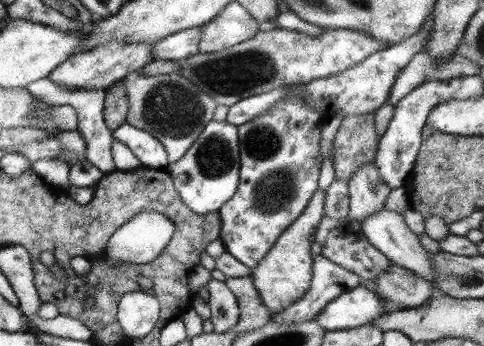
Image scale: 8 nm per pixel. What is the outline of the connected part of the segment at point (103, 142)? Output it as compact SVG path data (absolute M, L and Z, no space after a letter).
M45 76L37 81L27 84L25 87L33 98L43 100L45 104L53 106L68 105L76 111L77 125L76 129L85 142L85 158L93 167L97 168L102 174L115 171L115 166L111 155L112 131L105 126L103 121L103 99L105 99L104 90L91 90L91 88L67 88L57 86L55 82Z

